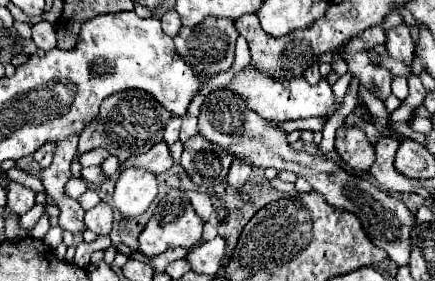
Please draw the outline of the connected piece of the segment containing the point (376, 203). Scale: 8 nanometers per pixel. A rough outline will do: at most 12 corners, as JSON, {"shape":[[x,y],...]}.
{"shape":[[214,89],[204,139],[242,163],[292,171],[370,241],[408,263],[414,217],[340,161],[294,151],[276,121]]}

